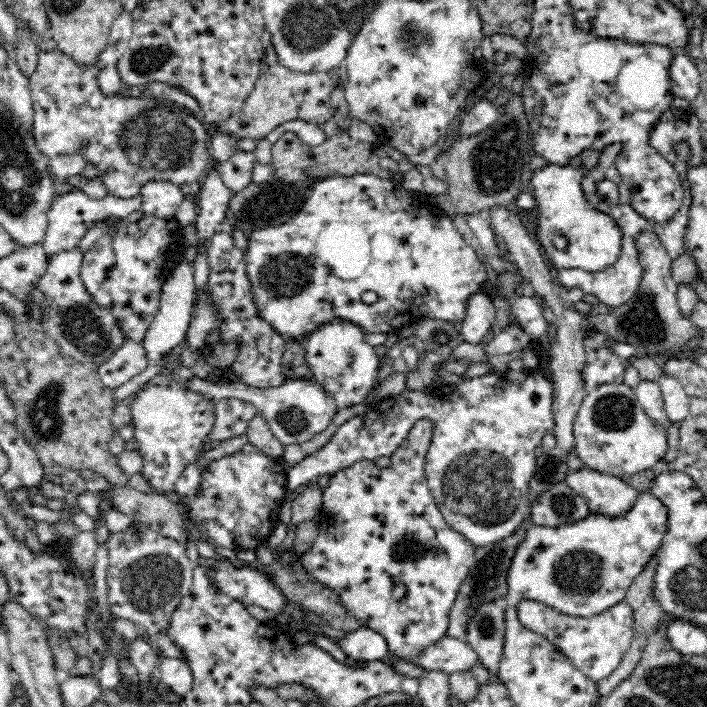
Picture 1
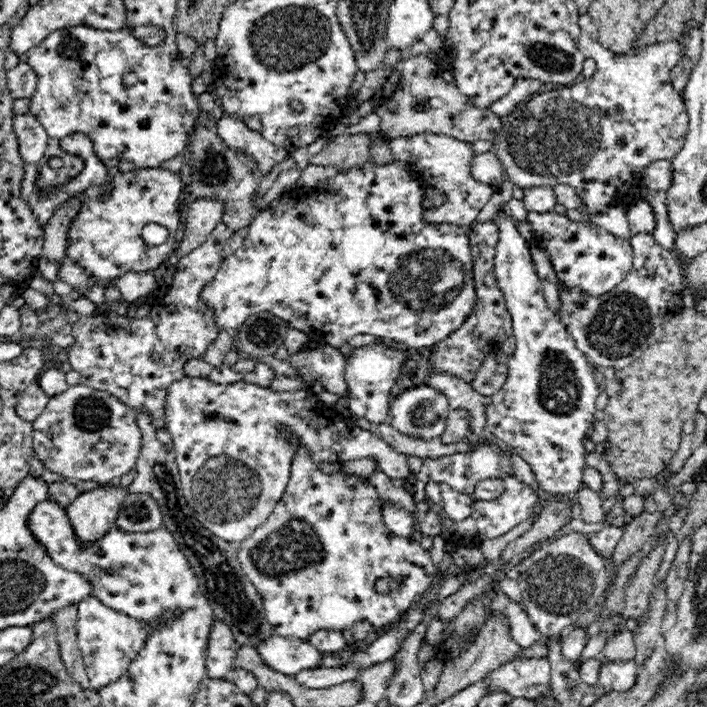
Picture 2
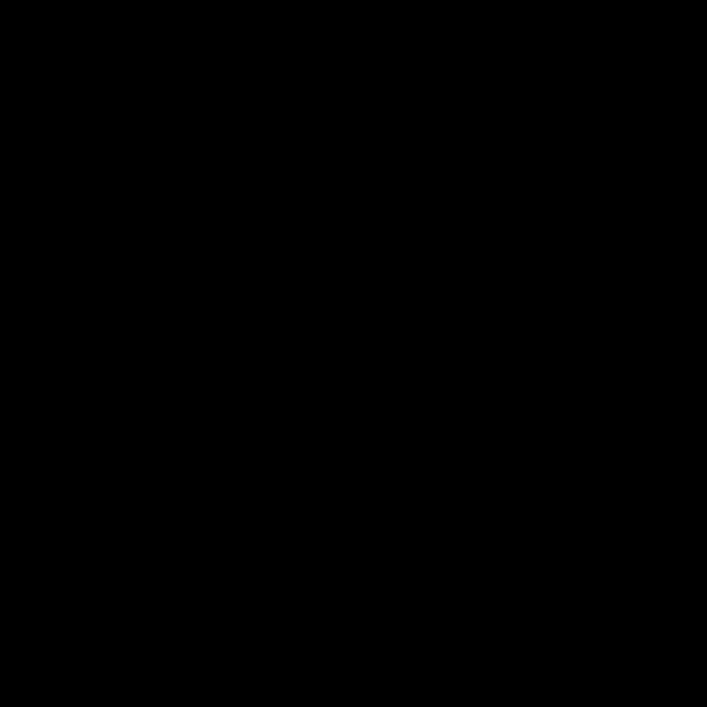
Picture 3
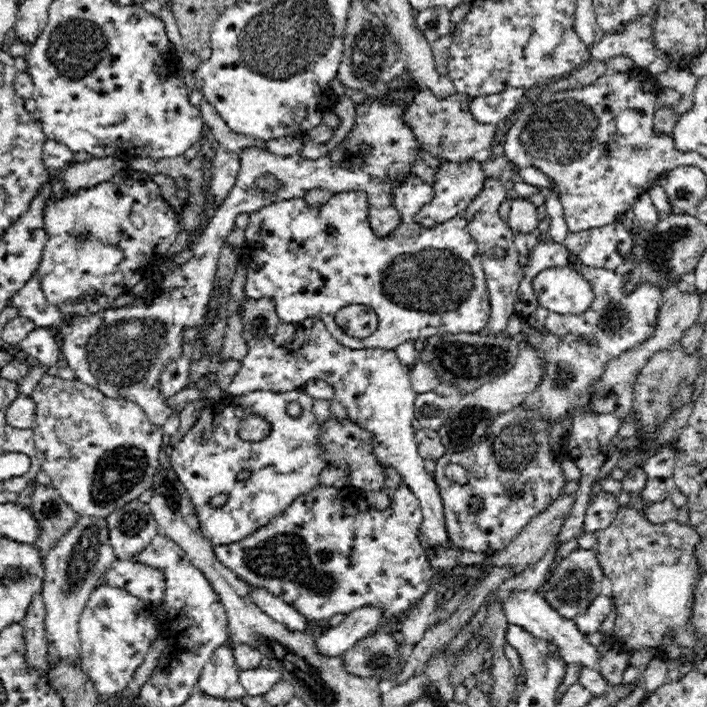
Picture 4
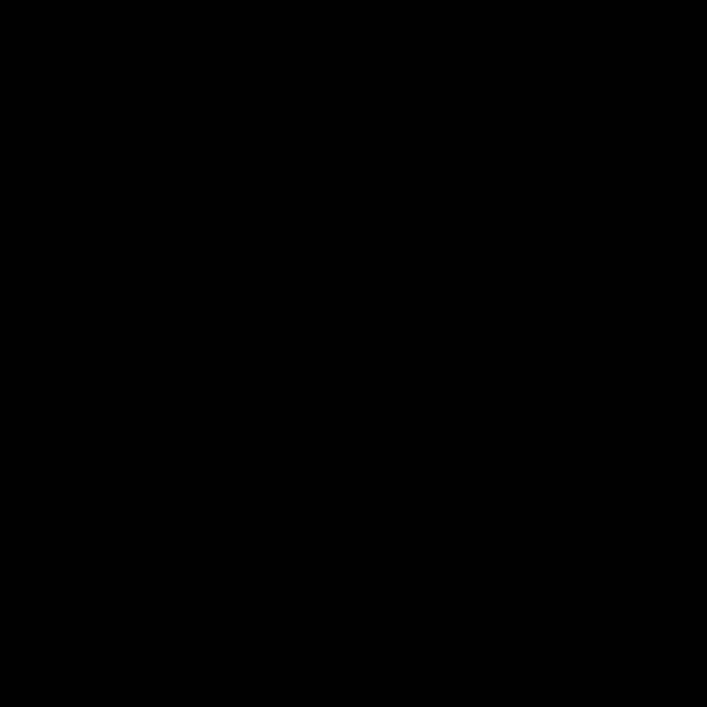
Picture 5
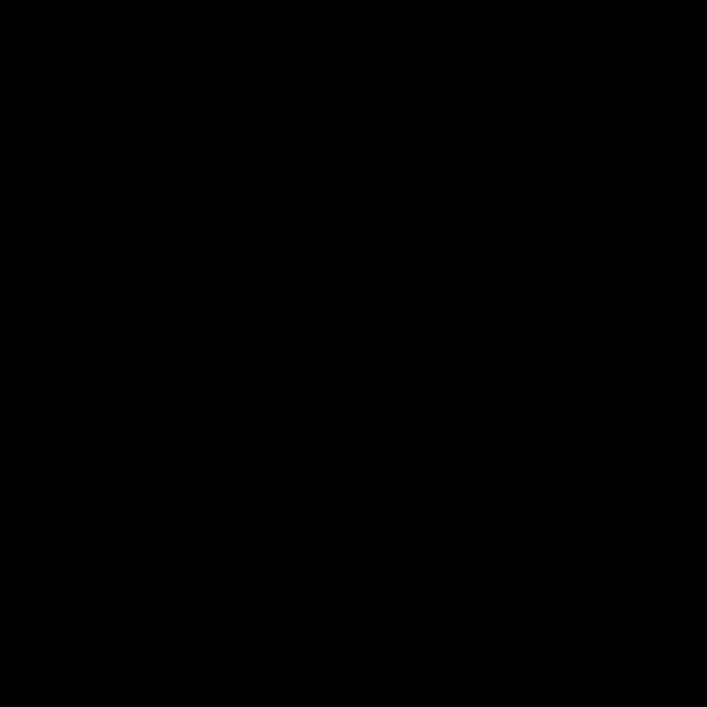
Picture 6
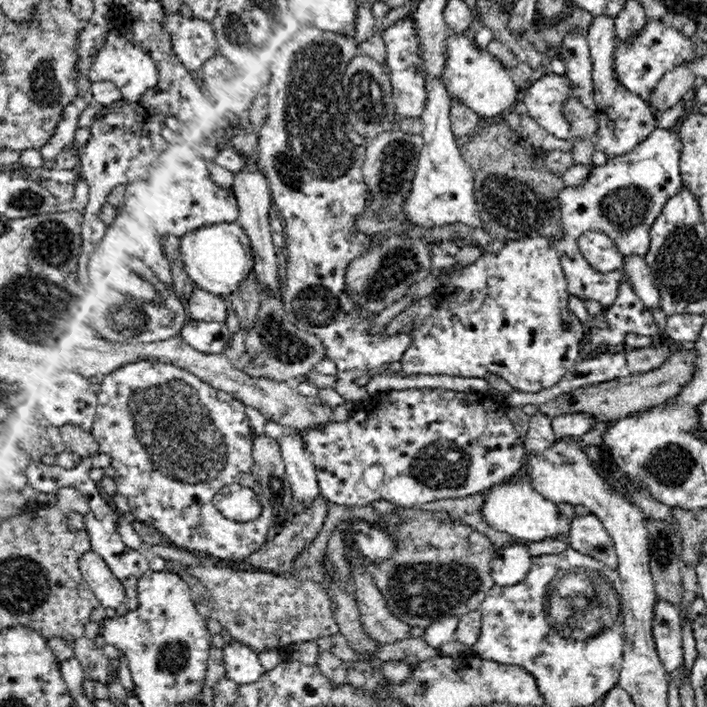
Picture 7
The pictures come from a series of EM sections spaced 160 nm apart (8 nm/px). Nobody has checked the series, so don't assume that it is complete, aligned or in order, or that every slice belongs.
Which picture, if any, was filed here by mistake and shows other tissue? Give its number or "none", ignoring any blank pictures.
none

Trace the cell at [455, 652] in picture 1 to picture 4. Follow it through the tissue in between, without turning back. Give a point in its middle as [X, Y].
[359, 623]

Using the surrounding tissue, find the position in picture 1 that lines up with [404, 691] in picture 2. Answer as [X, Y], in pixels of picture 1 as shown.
[302, 691]

